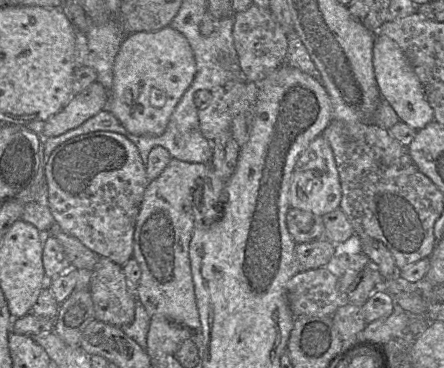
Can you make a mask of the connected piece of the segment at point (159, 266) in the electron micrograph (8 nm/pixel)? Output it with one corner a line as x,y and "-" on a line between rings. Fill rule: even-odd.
172,158
162,173
148,183
136,219
133,238
133,258
141,270
140,280
132,289
150,317
163,316
175,323
201,331
189,259
189,244
195,227
193,195
199,181
206,175
209,164
188,163

